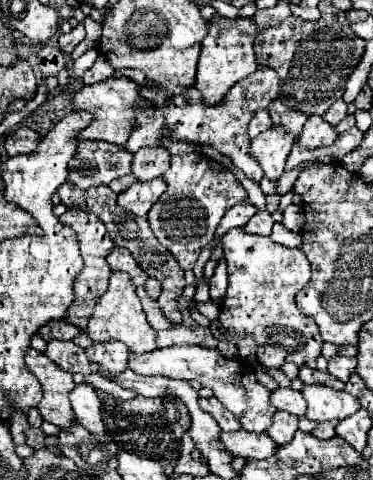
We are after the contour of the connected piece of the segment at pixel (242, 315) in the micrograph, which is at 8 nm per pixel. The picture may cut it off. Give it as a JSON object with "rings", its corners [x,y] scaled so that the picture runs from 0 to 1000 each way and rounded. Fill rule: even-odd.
{"rings":[[[649,475],[611,479],[595,492],[595,517],[611,550],[611,604],[590,629],[590,658],[584,658],[584,671],[595,675],[595,683],[638,704],[676,700],[692,717],[686,750],[708,763],[745,767],[761,754],[788,754],[799,763],[820,758],[831,767],[847,767],[847,746],[863,725],[853,679],[836,663],[815,658],[788,629],[788,617],[799,613],[799,604],[810,604],[810,596],[820,596],[831,583],[831,550],[815,525],[804,517],[767,517],[708,492],[676,492]]]}

